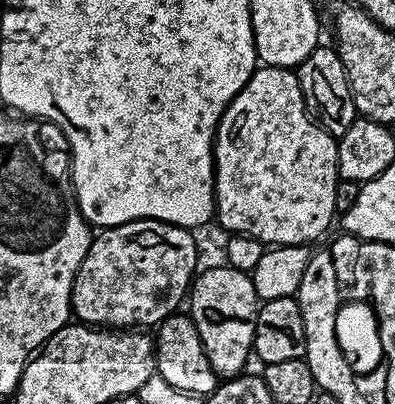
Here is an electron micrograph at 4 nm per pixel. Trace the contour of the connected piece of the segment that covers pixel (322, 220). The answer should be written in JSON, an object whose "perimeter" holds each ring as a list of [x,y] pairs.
{"perimeter":[[[257,67],[251,78],[242,86],[242,90],[229,103],[216,127],[216,141],[212,144],[212,162],[216,165],[216,211],[215,219],[220,219],[220,224],[225,228],[225,233],[238,236],[249,236],[260,241],[265,246],[277,245],[311,245],[311,240],[316,240],[332,224],[332,216],[336,211],[336,186],[338,173],[336,170],[336,145],[337,141],[328,131],[312,119],[309,111],[304,106],[304,95],[295,71],[290,68]]]}

